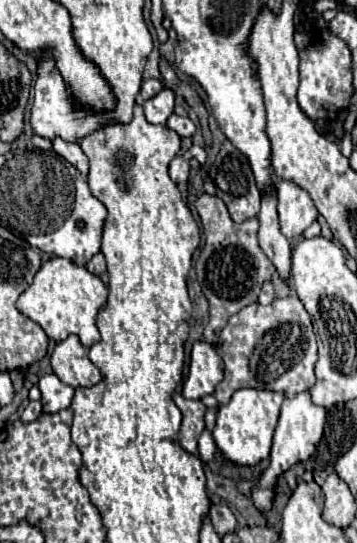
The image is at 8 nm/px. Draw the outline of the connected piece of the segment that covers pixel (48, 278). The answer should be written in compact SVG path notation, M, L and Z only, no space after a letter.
M52 257L40 267L40 271L34 277L34 283L18 297L16 307L26 317L36 321L50 339L62 341L74 333L80 337L80 343L88 349L100 339L100 333L96 329L96 313L104 307L106 297L108 289L98 275L88 273L84 267L78 267L70 259Z

